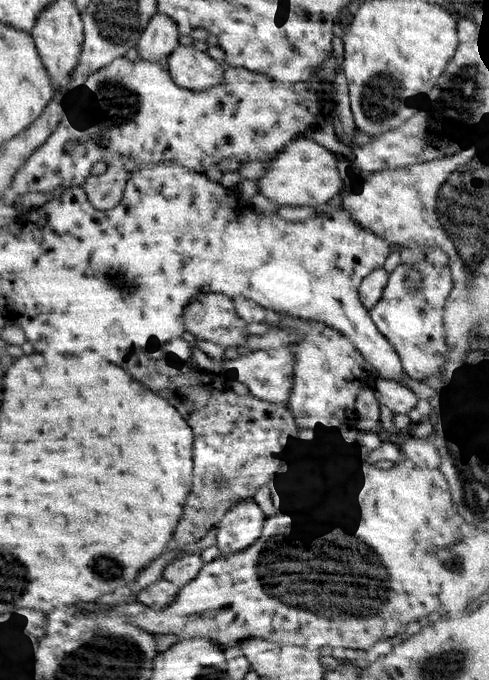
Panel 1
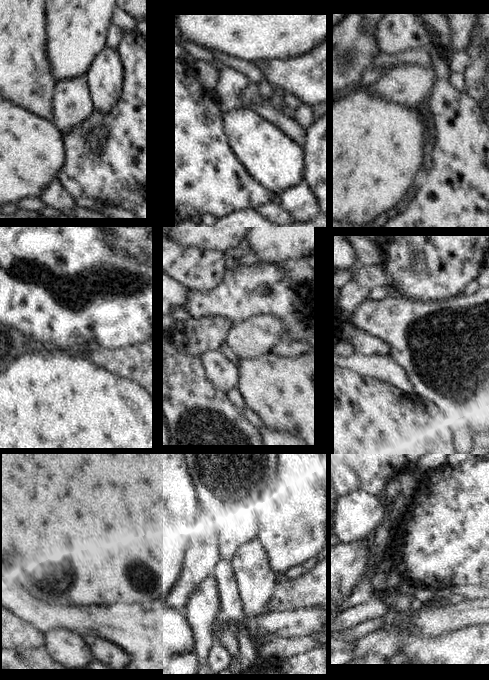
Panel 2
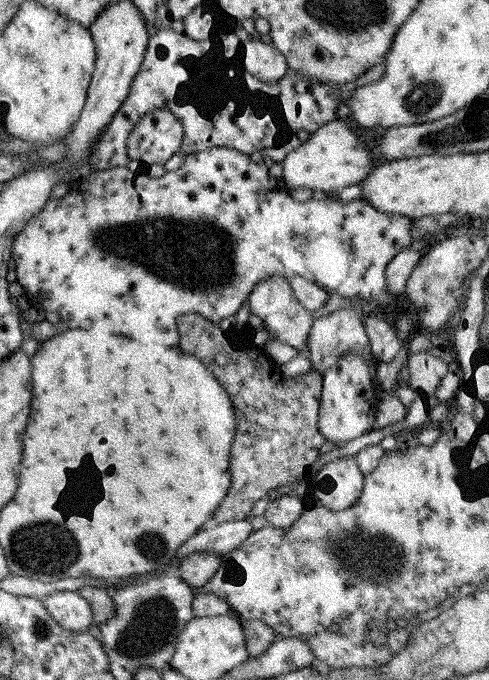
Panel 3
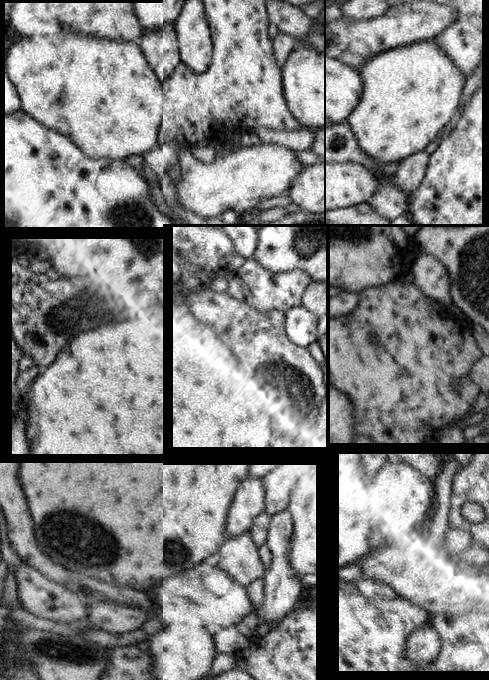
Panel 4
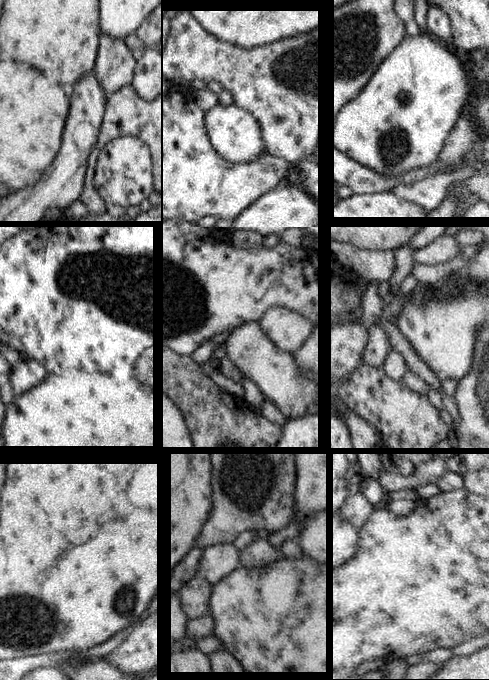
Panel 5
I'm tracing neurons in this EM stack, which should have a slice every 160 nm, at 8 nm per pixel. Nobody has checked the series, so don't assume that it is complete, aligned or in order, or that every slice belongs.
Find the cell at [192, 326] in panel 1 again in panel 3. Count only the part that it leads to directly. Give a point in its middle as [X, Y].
[283, 318]

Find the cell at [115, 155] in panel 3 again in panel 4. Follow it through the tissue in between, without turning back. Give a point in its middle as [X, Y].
[244, 86]

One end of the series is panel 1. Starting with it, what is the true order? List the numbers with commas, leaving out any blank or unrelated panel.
1, 3, 5, 2, 4

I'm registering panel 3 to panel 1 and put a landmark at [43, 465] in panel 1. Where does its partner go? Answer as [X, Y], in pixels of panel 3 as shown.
[85, 438]

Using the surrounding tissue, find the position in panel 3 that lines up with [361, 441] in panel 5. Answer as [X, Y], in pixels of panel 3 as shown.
[375, 399]

